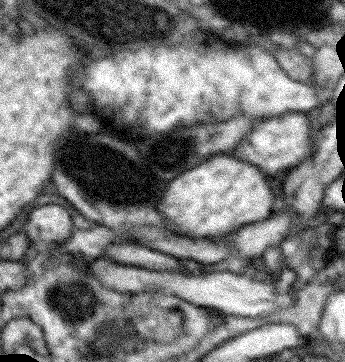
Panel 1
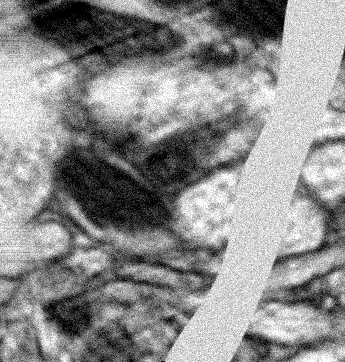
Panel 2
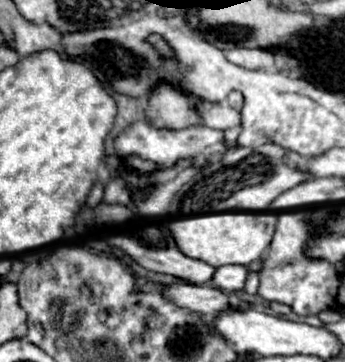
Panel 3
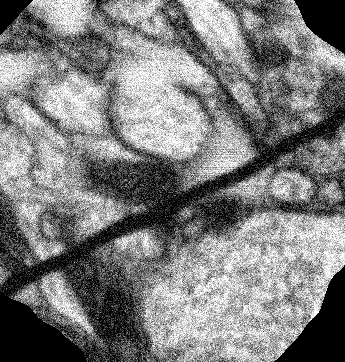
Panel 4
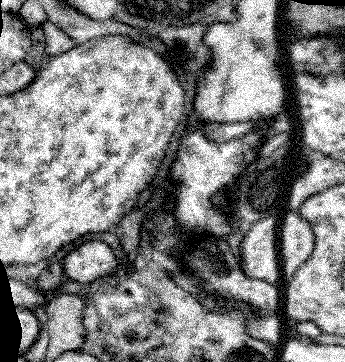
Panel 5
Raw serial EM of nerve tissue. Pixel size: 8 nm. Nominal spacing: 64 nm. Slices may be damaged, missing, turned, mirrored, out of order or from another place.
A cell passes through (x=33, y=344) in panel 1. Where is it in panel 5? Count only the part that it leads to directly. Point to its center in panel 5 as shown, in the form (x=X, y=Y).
(x=64, y=327)

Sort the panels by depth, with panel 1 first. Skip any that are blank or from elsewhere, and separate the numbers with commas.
1, 2, 4, 3, 5

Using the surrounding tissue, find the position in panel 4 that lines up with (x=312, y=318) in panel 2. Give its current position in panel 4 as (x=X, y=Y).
(x=196, y=12)

